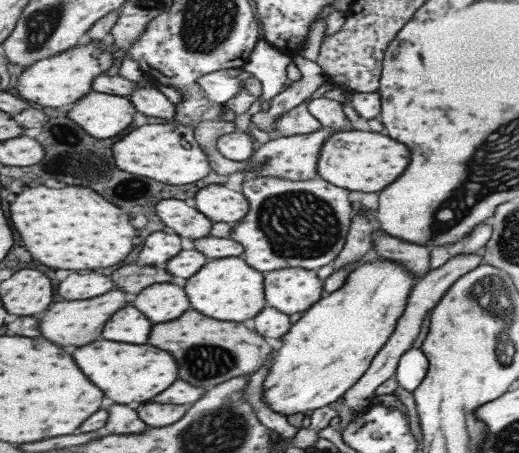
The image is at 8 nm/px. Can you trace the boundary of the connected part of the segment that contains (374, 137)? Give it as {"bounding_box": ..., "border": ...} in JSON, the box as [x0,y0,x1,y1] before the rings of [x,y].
{"bounding_box":[318,129,411,193],"border":[[[349,129],[329,137],[318,162],[319,177],[351,191],[377,193],[399,179],[411,163],[411,149],[405,143],[375,131]]]}

